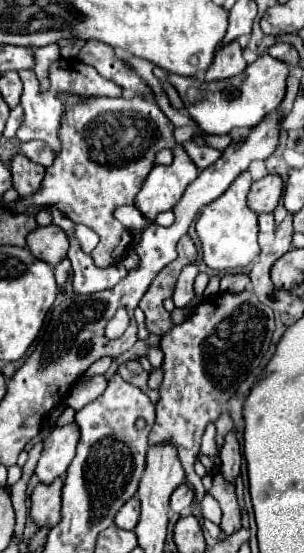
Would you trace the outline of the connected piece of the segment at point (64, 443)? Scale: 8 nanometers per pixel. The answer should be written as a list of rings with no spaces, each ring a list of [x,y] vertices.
[[[76,422],[58,426],[50,432],[50,436],[44,440],[42,456],[36,464],[36,474],[40,482],[50,484],[54,478],[60,478],[66,474],[66,468],[76,454],[78,438],[80,434],[78,434]]]

